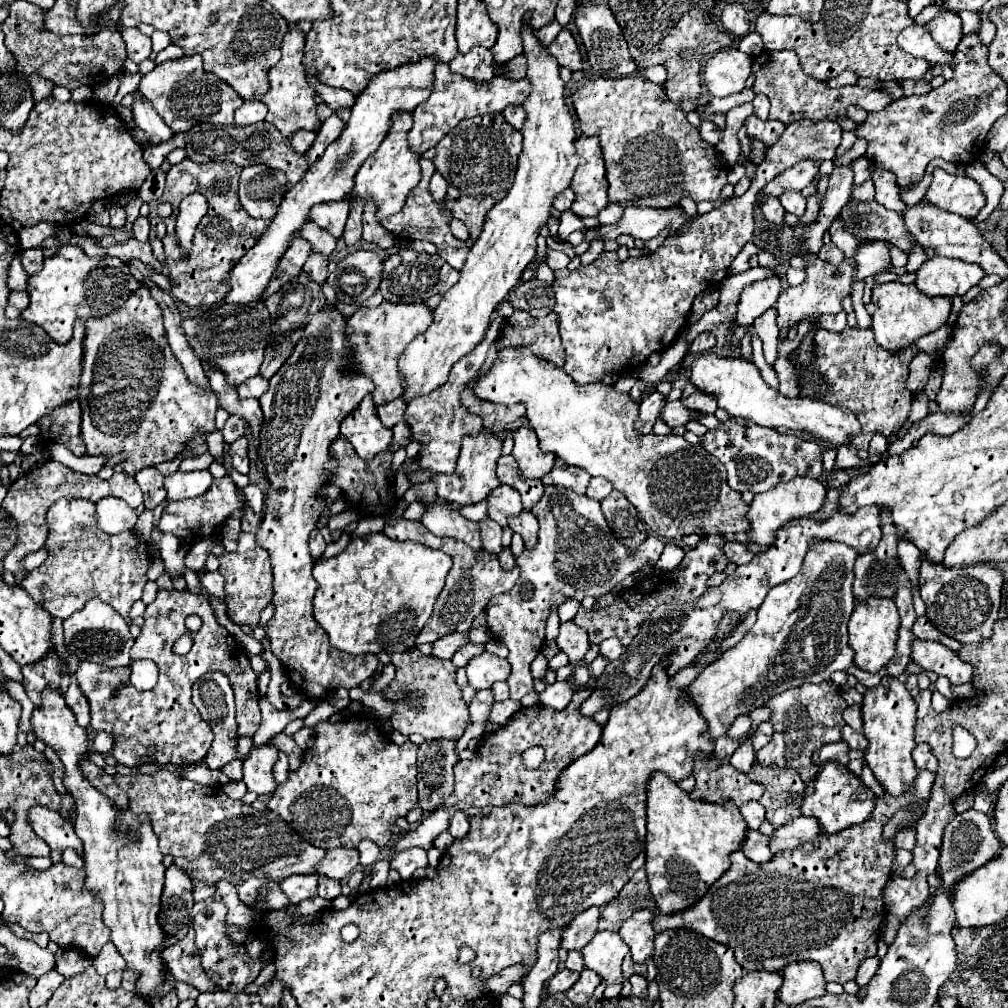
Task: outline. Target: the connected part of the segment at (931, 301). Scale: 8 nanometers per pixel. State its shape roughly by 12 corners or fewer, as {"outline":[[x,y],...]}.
{"outline":[[874,284],[876,344],[898,352],[946,324],[952,300]]}

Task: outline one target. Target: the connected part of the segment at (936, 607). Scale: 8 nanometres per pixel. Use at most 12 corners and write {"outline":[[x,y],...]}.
{"outline":[[922,560],[926,616],[946,636],[992,636],[1002,572]]}

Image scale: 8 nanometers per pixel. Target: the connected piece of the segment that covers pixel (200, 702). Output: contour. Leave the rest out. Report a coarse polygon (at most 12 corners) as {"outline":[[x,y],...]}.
{"outline":[[222,672],[194,684],[192,702],[214,744],[204,762],[218,770],[236,758],[234,696]]}

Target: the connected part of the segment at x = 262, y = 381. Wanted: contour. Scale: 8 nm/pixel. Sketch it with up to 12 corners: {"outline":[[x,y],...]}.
{"outline":[[254,376],[238,386],[240,398],[260,398],[268,380]]}

